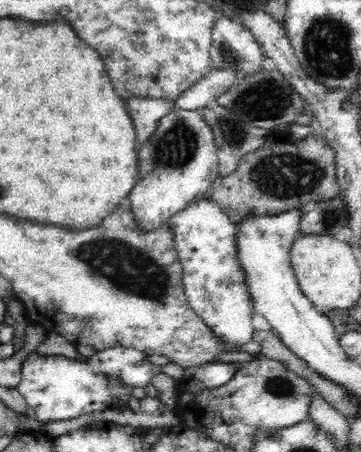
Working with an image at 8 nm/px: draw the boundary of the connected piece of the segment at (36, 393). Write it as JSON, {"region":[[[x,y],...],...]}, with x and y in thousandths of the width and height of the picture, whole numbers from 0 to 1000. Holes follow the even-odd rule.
{"region":[[[332,765],[266,777],[244,796],[122,788],[89,777],[61,805],[61,836],[44,856],[78,896],[72,916],[116,936],[199,929],[244,912],[332,907],[330,889],[313,885],[319,878],[355,896],[368,858],[396,861],[446,823],[446,810],[421,805],[410,792],[388,774]],[[302,834],[327,834],[332,841],[305,847]]]}

